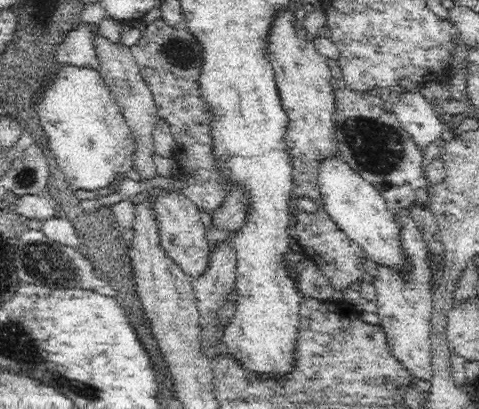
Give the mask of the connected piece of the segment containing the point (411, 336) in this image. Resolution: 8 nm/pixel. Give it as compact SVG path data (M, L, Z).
M408 212L401 213L401 222L403 222L403 246L413 260L415 271L413 271L412 282L405 283L391 270L378 267L378 273L373 282L377 290L374 303L377 305L378 325L385 334L385 346L389 350L389 354L399 362L401 367L405 368L407 375L410 375L411 379L419 379L419 382L433 382L435 372L433 369L433 339L431 337L433 294L430 286L430 260L425 240Z

